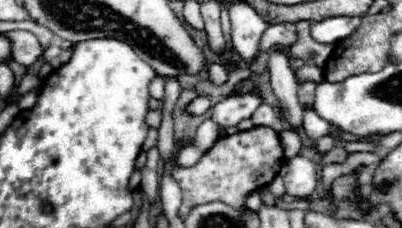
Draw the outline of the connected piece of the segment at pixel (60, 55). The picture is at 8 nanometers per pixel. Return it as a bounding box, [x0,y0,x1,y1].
[42,46,72,70]

